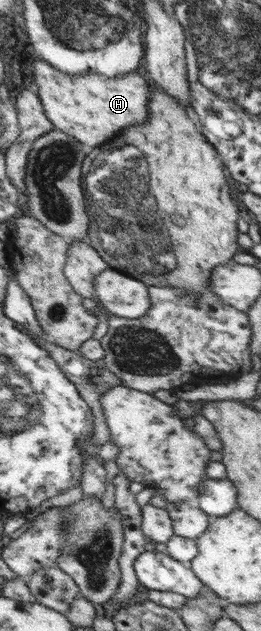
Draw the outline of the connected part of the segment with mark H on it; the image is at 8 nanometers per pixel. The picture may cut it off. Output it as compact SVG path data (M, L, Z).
M35 57L32 75L37 84L45 116L53 122L57 130L92 149L119 135L125 127L141 125L149 117L149 86L138 73L127 73L109 79L99 73L67 75L43 59Z

